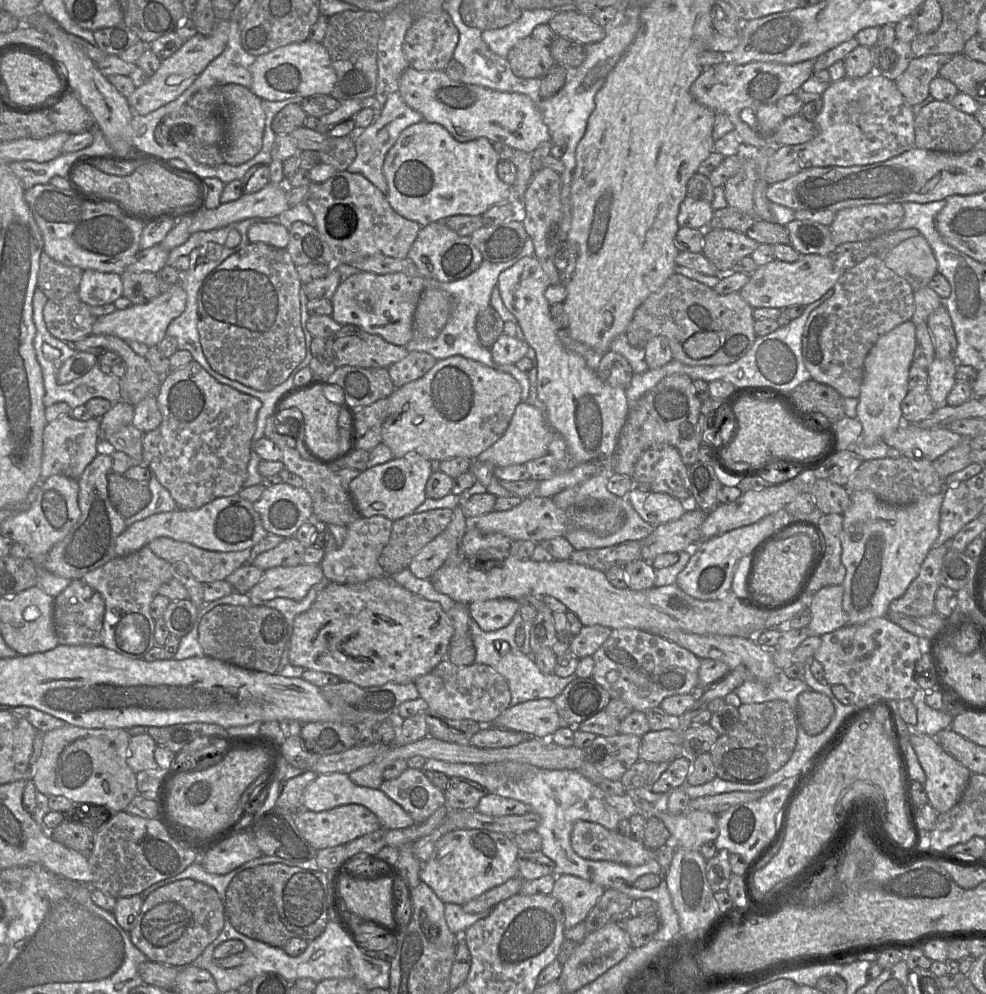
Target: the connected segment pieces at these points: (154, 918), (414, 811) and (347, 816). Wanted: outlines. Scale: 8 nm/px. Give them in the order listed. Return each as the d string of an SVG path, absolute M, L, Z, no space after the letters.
M183 879L158 888L145 898L129 936L148 960L182 968L191 965L217 938L224 919L224 904L214 888L202 882Z
M407 768L399 777L384 780L380 790L399 804L414 823L424 822L445 805L444 792L426 778L422 769Z
M360 804L341 805L321 812L312 812L302 807L294 815L294 823L304 839L317 851L346 845L356 838L381 828L377 816Z

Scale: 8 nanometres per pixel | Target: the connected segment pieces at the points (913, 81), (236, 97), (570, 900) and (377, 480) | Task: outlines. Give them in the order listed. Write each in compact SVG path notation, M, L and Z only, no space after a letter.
M934 54L915 57L894 82L906 102L914 106L929 95L930 82L939 75L940 68L955 54Z
M224 84L217 88L224 98L224 107L228 114L228 135L222 152L224 163L238 166L251 160L262 148L266 120L262 99L250 88L239 84Z
M576 876L555 877L551 896L561 904L565 929L583 922L604 891L602 886Z
M404 456L361 471L348 488L357 511L362 517L384 516L392 521L413 514L427 498L425 487L432 473L431 463L422 456Z

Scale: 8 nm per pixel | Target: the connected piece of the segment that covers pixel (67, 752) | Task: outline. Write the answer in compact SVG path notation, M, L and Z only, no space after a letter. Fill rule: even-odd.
M66 725L42 733L40 755L31 781L46 796L63 796L74 804L104 806L114 813L125 811L138 794L136 777L127 765L130 734L125 729L85 729Z

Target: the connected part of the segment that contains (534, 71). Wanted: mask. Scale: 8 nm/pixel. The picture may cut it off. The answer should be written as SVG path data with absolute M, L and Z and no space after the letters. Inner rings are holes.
M532 36L519 40L510 49L506 60L514 75L526 79L541 79L556 64L549 48Z

